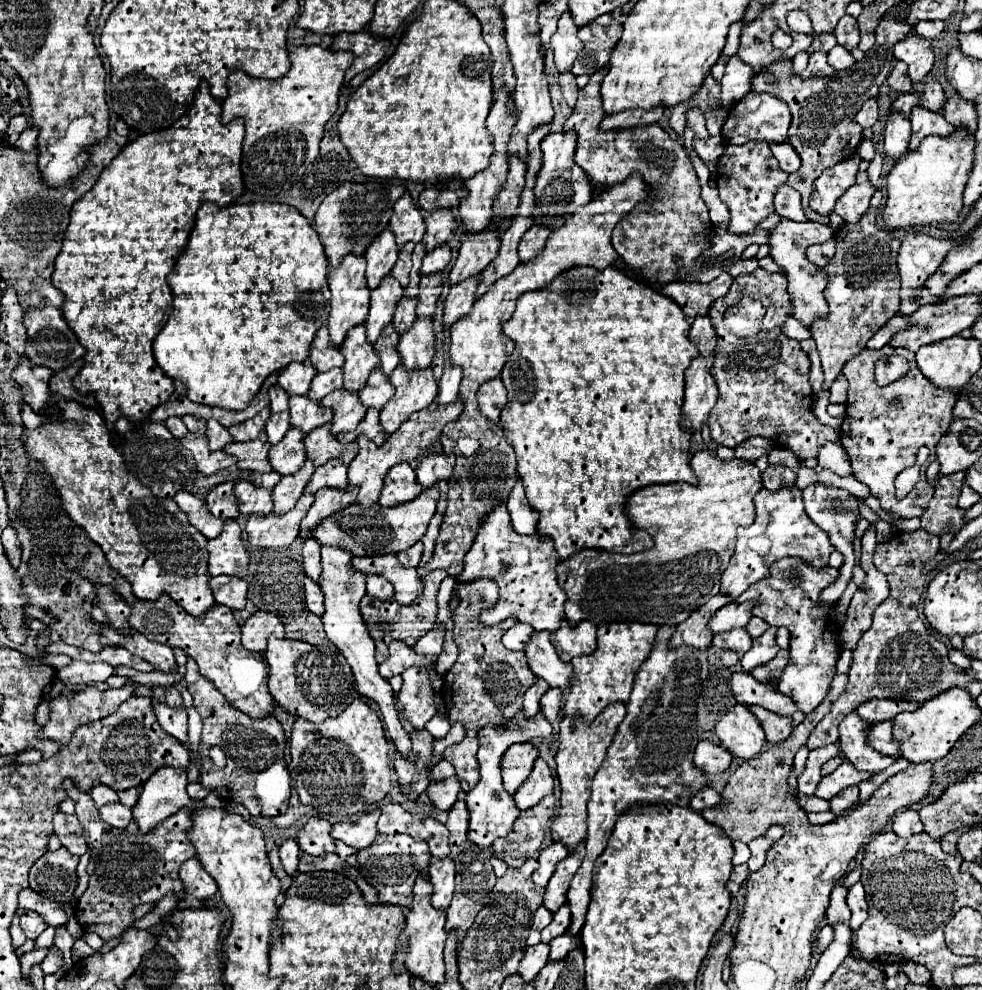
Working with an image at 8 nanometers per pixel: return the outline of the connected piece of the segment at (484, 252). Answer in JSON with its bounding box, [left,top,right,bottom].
[450,228,500,284]

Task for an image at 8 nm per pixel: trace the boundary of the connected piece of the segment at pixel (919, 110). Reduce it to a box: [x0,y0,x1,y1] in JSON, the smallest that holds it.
[910,106,956,150]

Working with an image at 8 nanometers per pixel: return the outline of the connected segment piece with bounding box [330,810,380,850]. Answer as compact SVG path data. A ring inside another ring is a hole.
M374 810L374 812L368 812L364 816L360 816L356 822L340 822L340 824L334 824L332 826L332 838L334 840L342 840L344 844L356 848L356 850L362 850L362 848L368 848L378 830L376 830L376 822L378 822L378 816L380 816L380 810Z

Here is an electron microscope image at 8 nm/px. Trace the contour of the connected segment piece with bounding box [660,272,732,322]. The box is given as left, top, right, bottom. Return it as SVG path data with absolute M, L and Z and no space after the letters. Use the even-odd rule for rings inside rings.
M724 272L724 274L720 274L718 278L714 278L712 282L706 282L706 284L700 284L700 282L670 282L660 292L664 292L664 296L668 296L676 304L680 304L688 322L692 322L698 314L700 316L708 314L712 302L716 298L722 298L730 290L730 284L732 284L732 276L730 276L730 272Z

